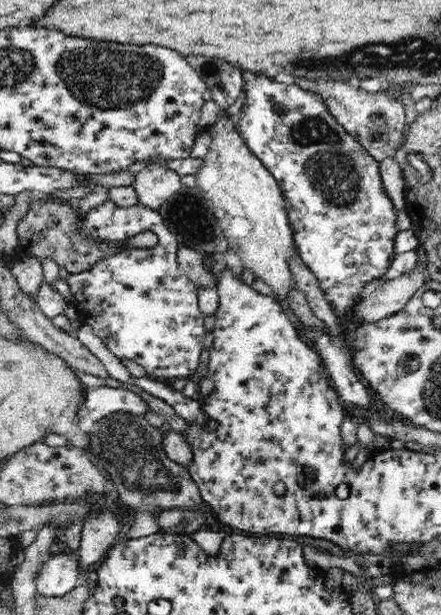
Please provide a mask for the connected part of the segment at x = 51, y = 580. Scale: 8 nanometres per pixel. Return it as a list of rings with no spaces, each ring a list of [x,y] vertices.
[[[64,554],[50,555],[49,559],[39,564],[32,581],[37,594],[47,597],[63,596],[78,585],[78,562],[70,558]]]

